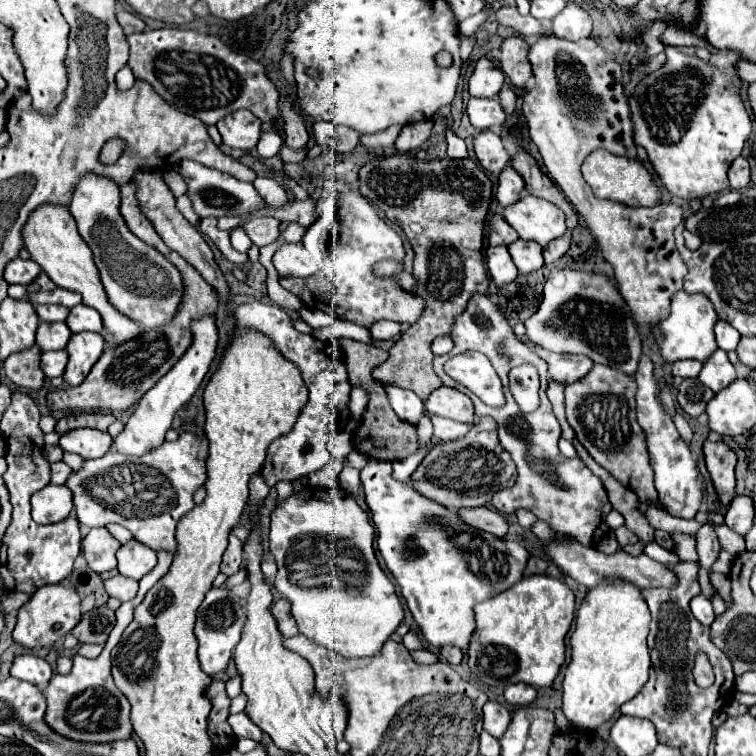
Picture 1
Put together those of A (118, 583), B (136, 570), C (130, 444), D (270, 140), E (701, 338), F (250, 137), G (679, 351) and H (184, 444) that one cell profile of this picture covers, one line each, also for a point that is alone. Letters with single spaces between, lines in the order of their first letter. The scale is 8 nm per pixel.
A
B
C
D
E G
F
H

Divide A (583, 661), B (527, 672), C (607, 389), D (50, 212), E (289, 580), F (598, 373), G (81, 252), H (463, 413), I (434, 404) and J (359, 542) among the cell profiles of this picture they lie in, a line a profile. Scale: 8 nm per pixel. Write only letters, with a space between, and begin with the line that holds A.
A
B
C F
D G
E J
H I

